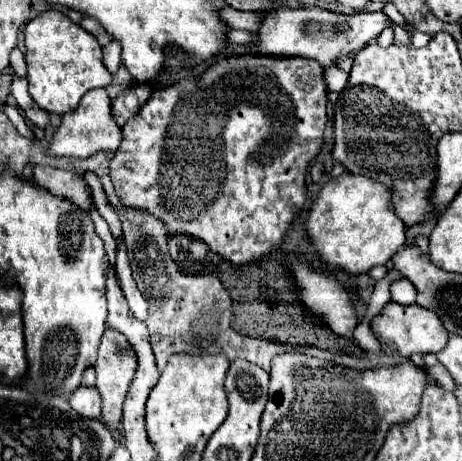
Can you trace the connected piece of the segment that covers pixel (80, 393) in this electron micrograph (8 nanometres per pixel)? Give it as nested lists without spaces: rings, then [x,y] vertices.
[[[78,387],[72,395],[70,395],[70,405],[76,413],[80,413],[80,417],[88,417],[88,419],[100,419],[100,395],[96,391],[96,387]]]

